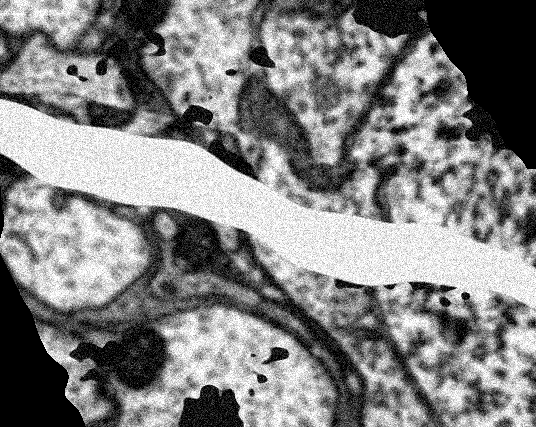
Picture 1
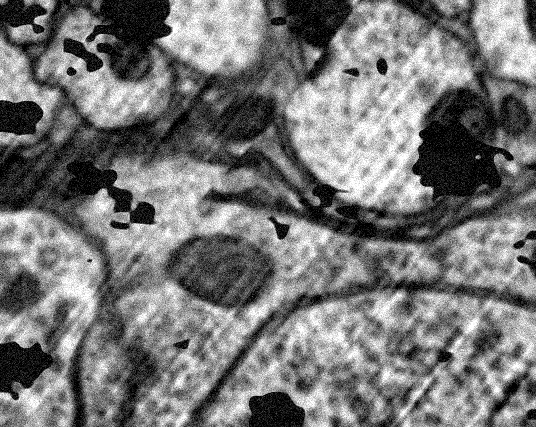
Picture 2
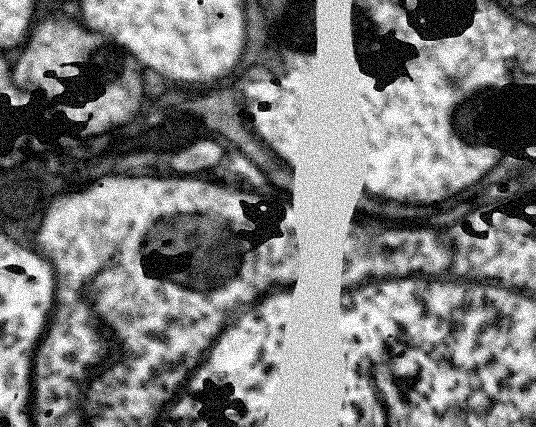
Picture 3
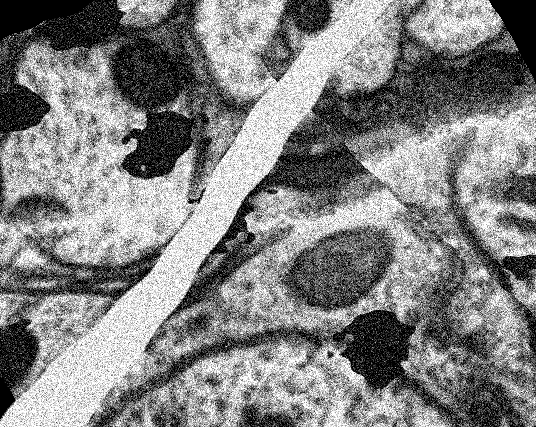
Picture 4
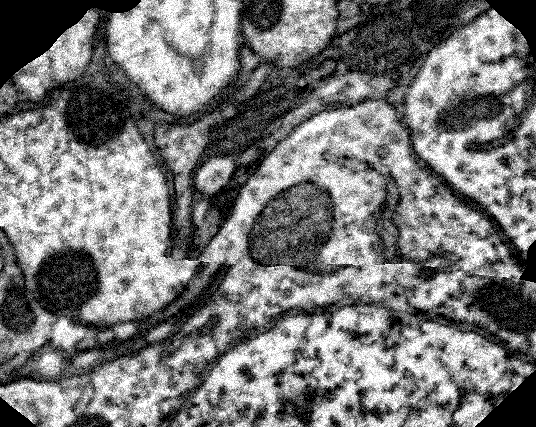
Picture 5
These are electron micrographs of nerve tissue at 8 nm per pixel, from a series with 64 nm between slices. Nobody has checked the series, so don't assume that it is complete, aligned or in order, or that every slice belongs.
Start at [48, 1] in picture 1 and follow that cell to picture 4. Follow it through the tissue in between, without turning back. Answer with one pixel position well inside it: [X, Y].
[462, 10]

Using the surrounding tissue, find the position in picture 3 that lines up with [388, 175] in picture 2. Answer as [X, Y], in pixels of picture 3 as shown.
[414, 164]

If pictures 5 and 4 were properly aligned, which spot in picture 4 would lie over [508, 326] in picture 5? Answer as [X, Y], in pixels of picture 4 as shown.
[471, 422]

